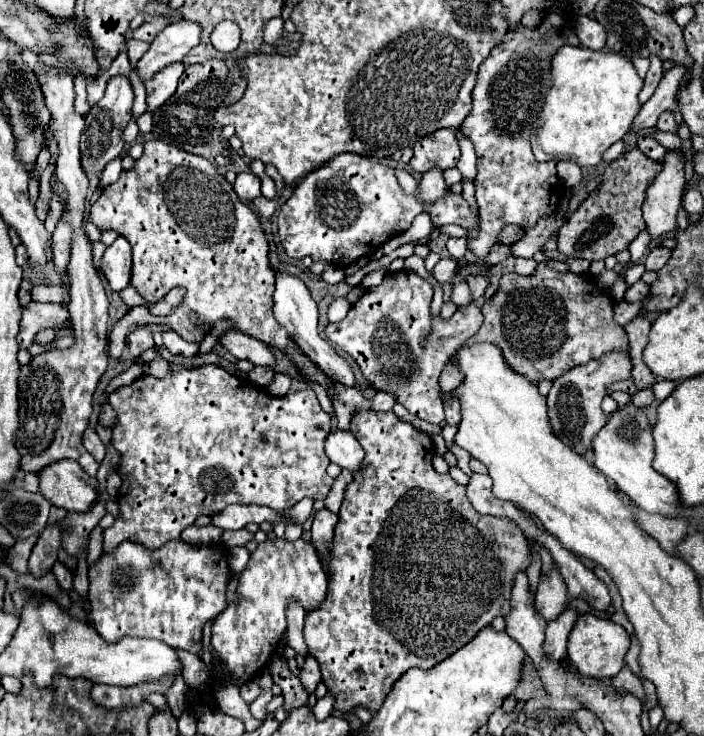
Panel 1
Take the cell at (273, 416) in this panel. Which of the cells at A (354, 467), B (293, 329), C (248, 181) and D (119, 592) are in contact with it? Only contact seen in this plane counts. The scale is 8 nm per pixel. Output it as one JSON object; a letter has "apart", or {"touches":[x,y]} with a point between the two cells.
{"A":{"touches":[325,444]},"B":"apart","C":"apart","D":{"touches":[140,543]}}

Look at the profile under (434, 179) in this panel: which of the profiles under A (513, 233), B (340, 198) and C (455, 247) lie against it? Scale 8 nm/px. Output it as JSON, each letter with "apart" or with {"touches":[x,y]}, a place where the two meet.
{"A":"apart","B":{"touches":[430,200]},"C":"apart"}

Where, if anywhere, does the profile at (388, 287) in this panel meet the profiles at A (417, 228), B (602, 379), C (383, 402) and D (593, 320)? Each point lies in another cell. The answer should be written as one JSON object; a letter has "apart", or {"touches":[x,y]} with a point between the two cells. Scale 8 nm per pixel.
{"A":"apart","B":"apart","C":{"touches":[390,392]},"D":{"touches":[480,327]}}

